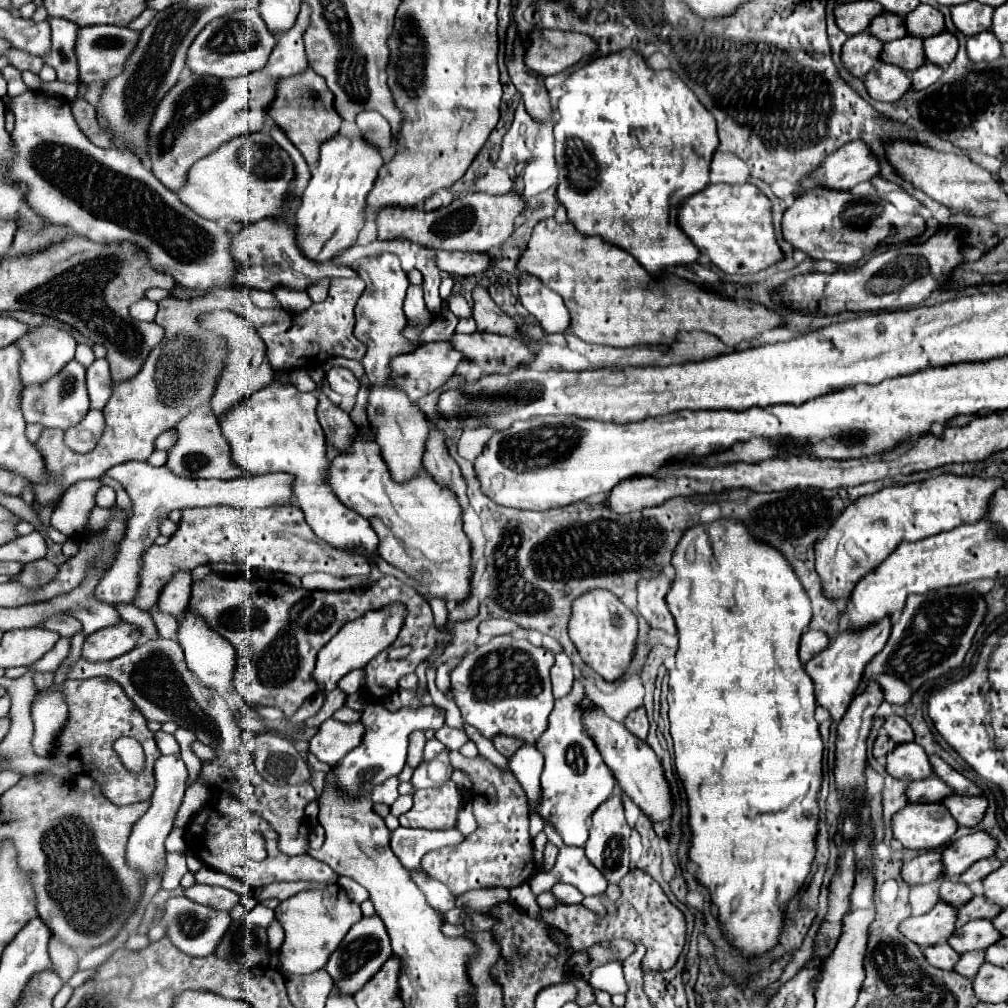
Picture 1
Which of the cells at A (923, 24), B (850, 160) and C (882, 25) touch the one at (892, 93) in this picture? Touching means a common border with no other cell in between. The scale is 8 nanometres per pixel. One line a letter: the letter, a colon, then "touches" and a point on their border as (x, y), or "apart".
A: apart
B: apart
C: apart

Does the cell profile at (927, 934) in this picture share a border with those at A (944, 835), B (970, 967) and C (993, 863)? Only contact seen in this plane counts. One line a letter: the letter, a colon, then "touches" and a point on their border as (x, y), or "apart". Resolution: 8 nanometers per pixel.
A: apart
B: apart
C: apart

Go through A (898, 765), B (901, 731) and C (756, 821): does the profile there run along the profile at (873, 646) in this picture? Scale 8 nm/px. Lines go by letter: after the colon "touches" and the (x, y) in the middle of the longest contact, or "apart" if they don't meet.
A: apart
B: apart
C: touches (812, 682)

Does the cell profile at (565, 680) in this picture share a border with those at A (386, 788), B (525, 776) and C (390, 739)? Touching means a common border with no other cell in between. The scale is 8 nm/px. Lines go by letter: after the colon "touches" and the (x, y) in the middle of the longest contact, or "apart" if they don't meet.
A: apart
B: apart
C: apart

